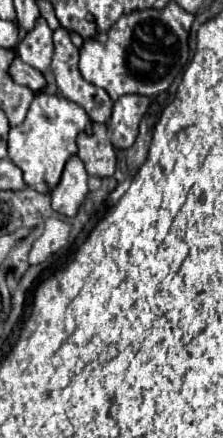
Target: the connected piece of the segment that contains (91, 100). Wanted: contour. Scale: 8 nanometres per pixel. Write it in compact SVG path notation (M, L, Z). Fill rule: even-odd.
M59 27L53 33L53 43L55 43L55 51L53 51L51 71L57 79L59 93L79 103L87 111L91 121L107 123L111 119L113 101L105 89L99 89L81 77L77 67L79 49L73 45L69 33L63 27Z

